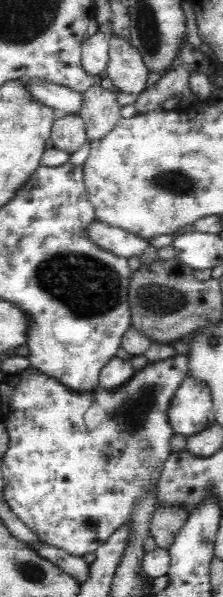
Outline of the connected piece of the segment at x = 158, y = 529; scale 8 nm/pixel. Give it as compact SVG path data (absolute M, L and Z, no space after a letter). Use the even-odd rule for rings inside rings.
M160 506L154 510L150 519L149 536L155 540L157 549L168 550L174 544L189 512L184 506Z

